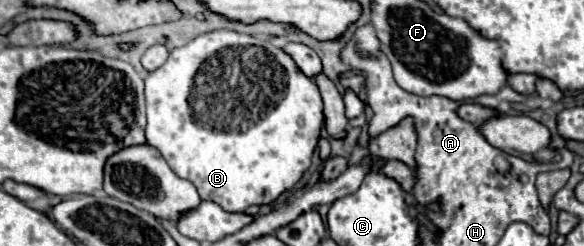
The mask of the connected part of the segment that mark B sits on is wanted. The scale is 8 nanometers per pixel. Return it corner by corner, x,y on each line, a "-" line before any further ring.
228,29
202,33
196,39
192,39
190,43
186,43
184,47
172,49
168,61
162,67
146,73
144,83
146,83
146,113
148,113
146,141
148,141
150,147
156,147
164,155
166,163
172,167
172,171
178,177
188,179
190,183
196,185
202,199
214,201
226,211
242,213
250,205
266,205
266,203
272,203
274,199
278,199
284,191
292,189
298,183
298,179
304,175
304,171
310,167
312,153
318,145
318,139
320,139
320,133
322,133
322,127
324,127
322,97
320,97
320,91
318,91
316,83
312,79
308,79
296,67
296,63
282,49
274,47
272,43
262,41
258,37
252,37
252,35
242,35
242,33
236,33
236,31
228,31

